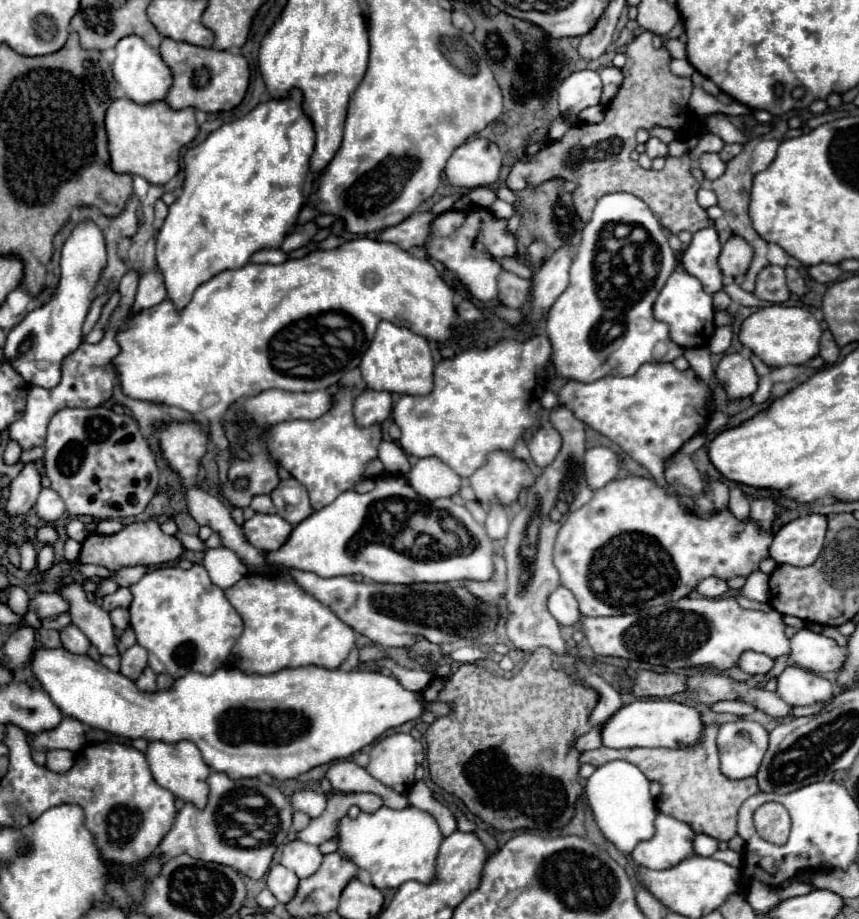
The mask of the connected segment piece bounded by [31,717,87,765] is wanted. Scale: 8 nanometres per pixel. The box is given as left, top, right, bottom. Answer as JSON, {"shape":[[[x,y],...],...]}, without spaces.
{"shape":[[[63,717],[63,721],[49,731],[41,731],[31,741],[31,755],[37,765],[45,765],[45,749],[67,749],[77,753],[85,747],[85,727],[79,719]]]}

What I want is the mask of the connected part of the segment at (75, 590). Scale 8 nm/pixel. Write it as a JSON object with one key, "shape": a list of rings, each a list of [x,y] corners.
{"shape":[[[65,577],[61,585],[61,595],[69,599],[71,621],[87,635],[87,639],[99,649],[101,655],[117,655],[113,623],[109,613],[103,611],[95,601],[89,601],[83,587],[73,579]]]}

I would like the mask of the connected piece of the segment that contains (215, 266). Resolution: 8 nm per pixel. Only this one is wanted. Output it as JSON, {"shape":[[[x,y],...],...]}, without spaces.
{"shape":[[[291,89],[285,97],[281,99],[269,99],[265,103],[259,103],[255,109],[251,109],[245,117],[239,117],[231,123],[225,123],[221,125],[219,129],[215,129],[203,143],[187,149],[183,161],[185,161],[185,185],[183,185],[183,191],[181,195],[177,197],[177,201],[169,207],[169,215],[163,223],[163,227],[159,229],[159,235],[157,235],[157,265],[165,277],[165,287],[167,287],[167,295],[169,299],[177,305],[177,307],[185,307],[189,301],[191,301],[191,295],[193,291],[209,281],[213,275],[221,273],[221,271],[227,271],[227,269],[237,269],[237,267],[243,267],[249,263],[249,257],[259,251],[259,249],[279,249],[287,231],[295,225],[295,219],[305,203],[305,195],[303,195],[303,187],[305,187],[305,179],[307,179],[307,173],[309,173],[309,159],[313,155],[313,147],[315,147],[315,131],[313,131],[313,125],[309,121],[309,117],[303,113],[303,97],[301,97],[301,91],[299,89]]]}

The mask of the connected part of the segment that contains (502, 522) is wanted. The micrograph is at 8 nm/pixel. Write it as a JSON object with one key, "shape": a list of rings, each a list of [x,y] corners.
{"shape":[[[493,503],[489,507],[489,513],[487,513],[487,519],[485,519],[485,529],[487,529],[487,535],[491,539],[503,539],[507,535],[507,529],[509,529],[509,515],[505,511],[505,505],[501,503]]]}

